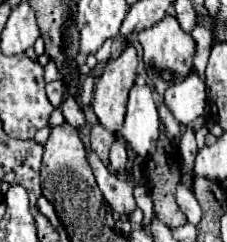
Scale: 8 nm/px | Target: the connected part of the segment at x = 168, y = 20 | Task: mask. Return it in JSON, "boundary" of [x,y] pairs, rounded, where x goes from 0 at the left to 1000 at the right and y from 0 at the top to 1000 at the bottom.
{"boundary":[[[731,66],[705,91],[687,91],[670,116],[581,140],[581,165],[608,165],[626,182],[643,298],[670,322],[670,339],[705,388],[731,364],[749,364],[758,347],[802,339],[802,322],[819,322],[855,289],[846,248],[855,248],[855,215],[863,215],[863,174],[828,132],[811,132],[793,116],[793,99],[767,66]]]}

